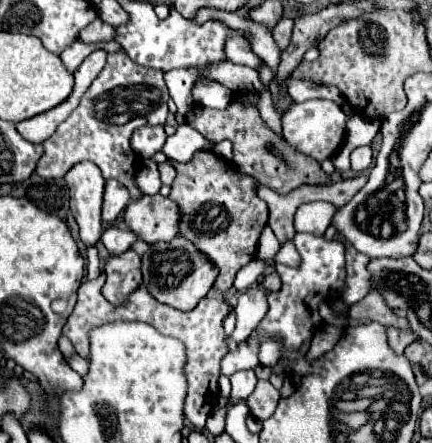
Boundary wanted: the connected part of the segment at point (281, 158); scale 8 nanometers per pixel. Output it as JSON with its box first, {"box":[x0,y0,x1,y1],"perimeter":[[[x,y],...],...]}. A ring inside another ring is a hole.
{"box":[185,101,329,195],"perimeter":[[[231,101],[231,105],[225,111],[215,111],[215,109],[207,109],[207,107],[197,107],[193,105],[189,109],[189,113],[185,115],[187,123],[197,129],[203,137],[207,137],[209,141],[221,141],[221,139],[229,139],[233,143],[233,163],[237,165],[237,169],[241,173],[247,173],[251,177],[255,177],[261,185],[271,187],[275,193],[279,195],[287,195],[293,189],[297,189],[299,185],[325,185],[329,181],[329,177],[319,169],[319,163],[315,159],[305,157],[303,153],[299,153],[297,149],[289,147],[289,143],[281,141],[261,119],[257,107],[251,105],[241,105],[239,101]]]}

